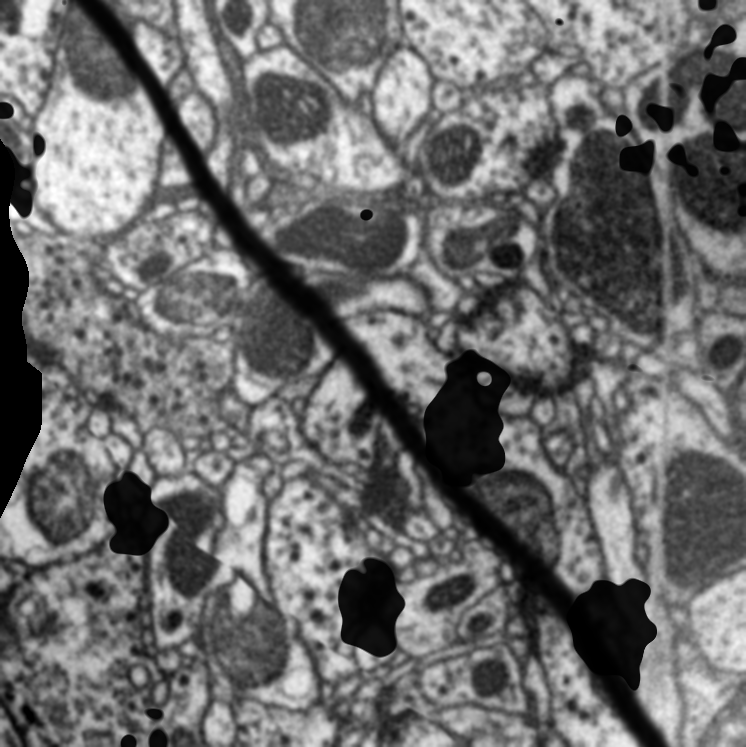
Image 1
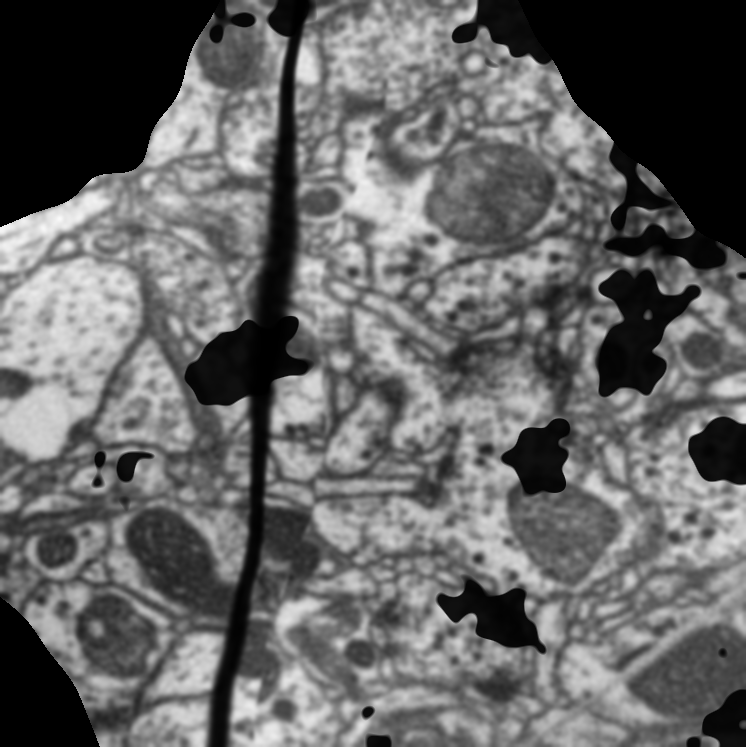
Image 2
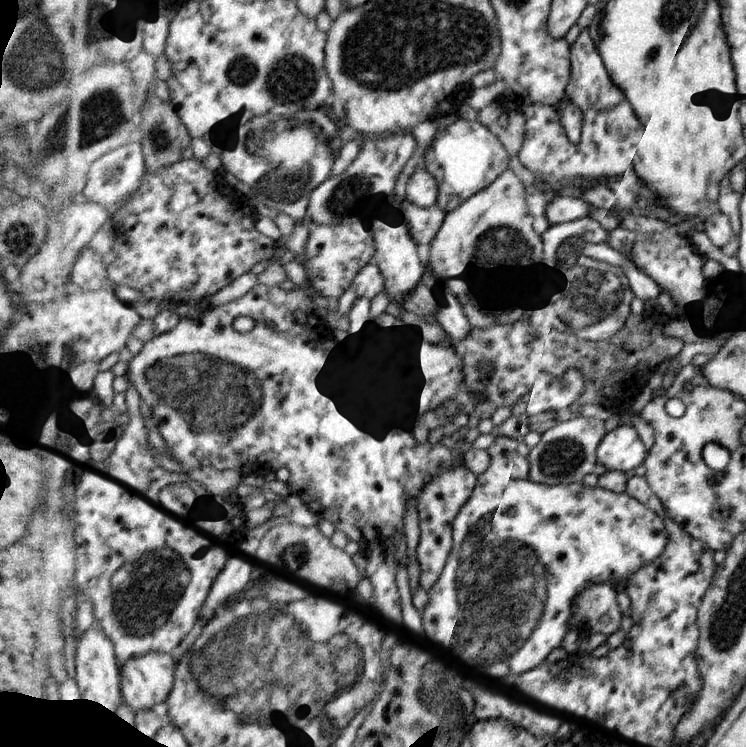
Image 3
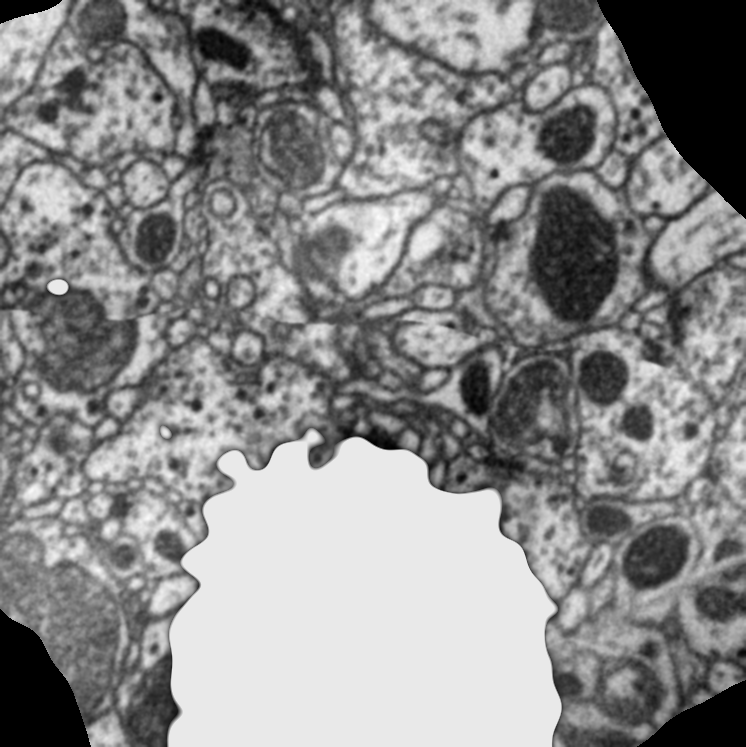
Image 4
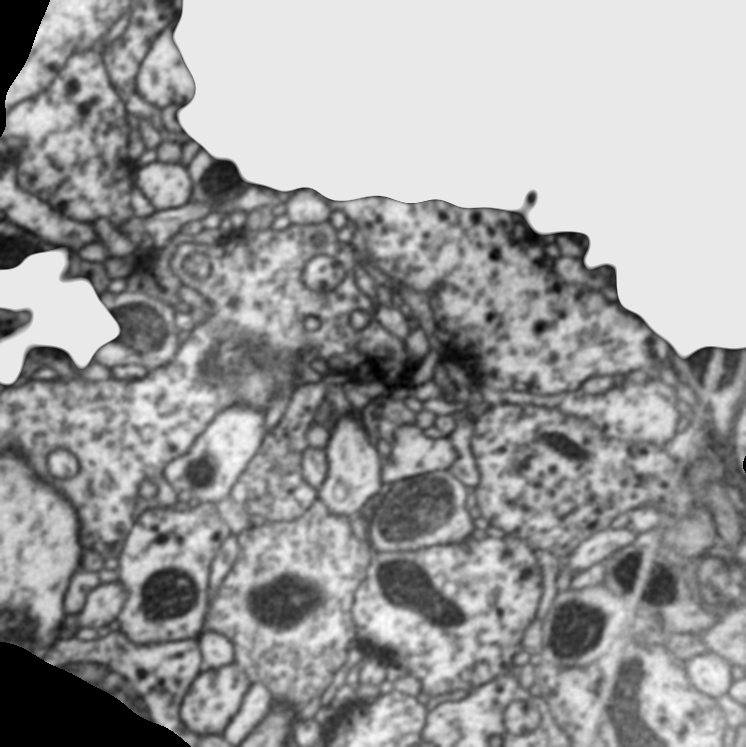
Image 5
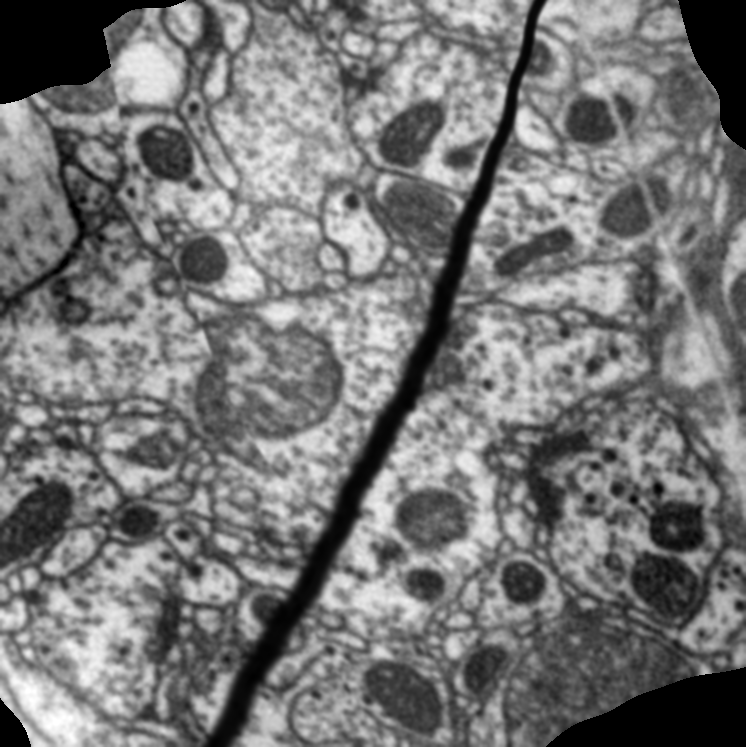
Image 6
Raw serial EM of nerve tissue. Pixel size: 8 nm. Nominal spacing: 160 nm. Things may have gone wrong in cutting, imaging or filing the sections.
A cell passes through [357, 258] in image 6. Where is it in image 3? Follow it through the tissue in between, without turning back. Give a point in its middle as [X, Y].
[394, 256]

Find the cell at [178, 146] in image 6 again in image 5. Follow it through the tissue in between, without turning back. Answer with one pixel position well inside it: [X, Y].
[165, 563]

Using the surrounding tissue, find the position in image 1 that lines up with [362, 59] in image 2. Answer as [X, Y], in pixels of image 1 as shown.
[77, 588]

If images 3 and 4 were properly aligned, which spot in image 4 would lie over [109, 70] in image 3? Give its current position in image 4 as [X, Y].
[681, 550]

